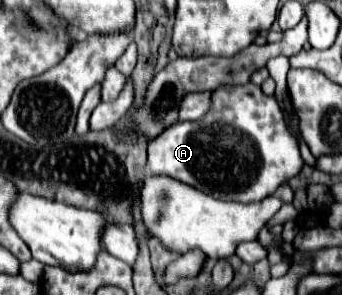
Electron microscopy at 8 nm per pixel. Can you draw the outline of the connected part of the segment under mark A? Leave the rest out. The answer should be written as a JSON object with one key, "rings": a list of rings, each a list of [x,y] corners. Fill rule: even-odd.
{"rings":[[[254,83],[248,85],[220,85],[212,93],[210,111],[198,121],[176,123],[154,137],[148,143],[148,169],[150,173],[168,173],[180,181],[188,181],[196,189],[222,199],[222,201],[240,201],[252,203],[272,195],[284,181],[296,177],[302,171],[300,145],[294,135],[288,133],[282,109],[274,95],[264,95],[262,89]]]}

